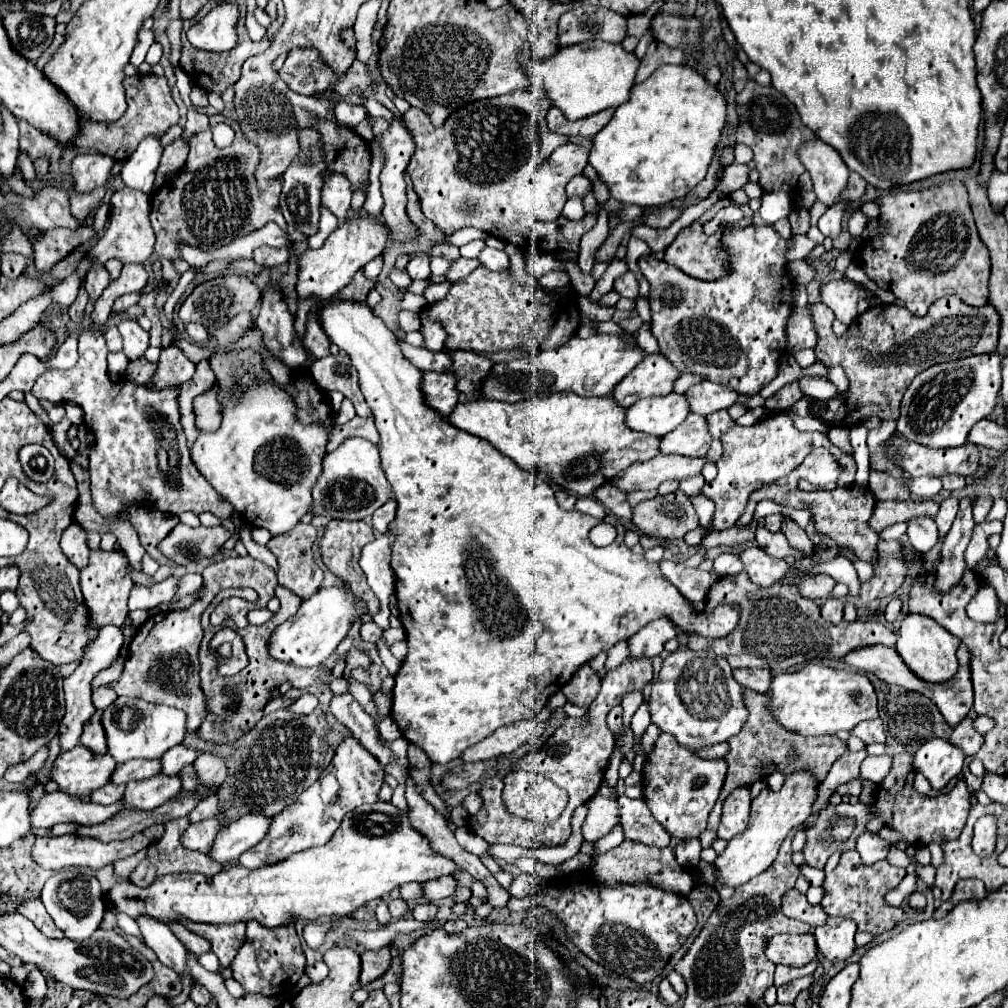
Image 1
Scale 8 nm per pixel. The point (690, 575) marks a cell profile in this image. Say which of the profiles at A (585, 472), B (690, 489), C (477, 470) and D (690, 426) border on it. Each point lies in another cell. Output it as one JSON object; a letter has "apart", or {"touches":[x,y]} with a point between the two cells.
{"A":"apart","B":"apart","C":{"touches":[673,585]},"D":"apart"}

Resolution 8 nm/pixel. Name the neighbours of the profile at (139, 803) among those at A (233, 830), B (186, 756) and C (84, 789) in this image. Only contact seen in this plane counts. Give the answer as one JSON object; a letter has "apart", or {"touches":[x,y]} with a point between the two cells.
{"A":"apart","B":{"touches":[167,776]},"C":"apart"}

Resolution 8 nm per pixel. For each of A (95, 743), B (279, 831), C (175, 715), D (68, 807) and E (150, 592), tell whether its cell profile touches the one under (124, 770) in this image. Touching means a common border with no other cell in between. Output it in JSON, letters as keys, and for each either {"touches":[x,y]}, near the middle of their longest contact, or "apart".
{"A":"apart","B":"apart","C":{"touches":[139,758]},"D":"apart","E":"apart"}

